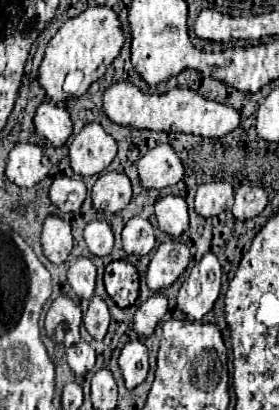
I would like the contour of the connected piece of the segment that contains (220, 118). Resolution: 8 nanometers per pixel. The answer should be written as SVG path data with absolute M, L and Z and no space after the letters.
M130 82L112 84L104 92L102 110L118 126L130 126L138 130L156 130L156 132L182 132L182 134L208 136L208 138L222 138L240 124L238 110L226 104L218 104L214 100L206 100L196 90L174 88L160 96L160 94L144 94Z

